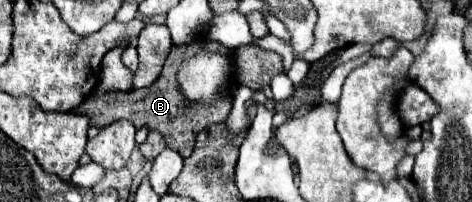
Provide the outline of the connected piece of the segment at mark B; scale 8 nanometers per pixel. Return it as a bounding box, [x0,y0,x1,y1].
[74,34,234,158]

